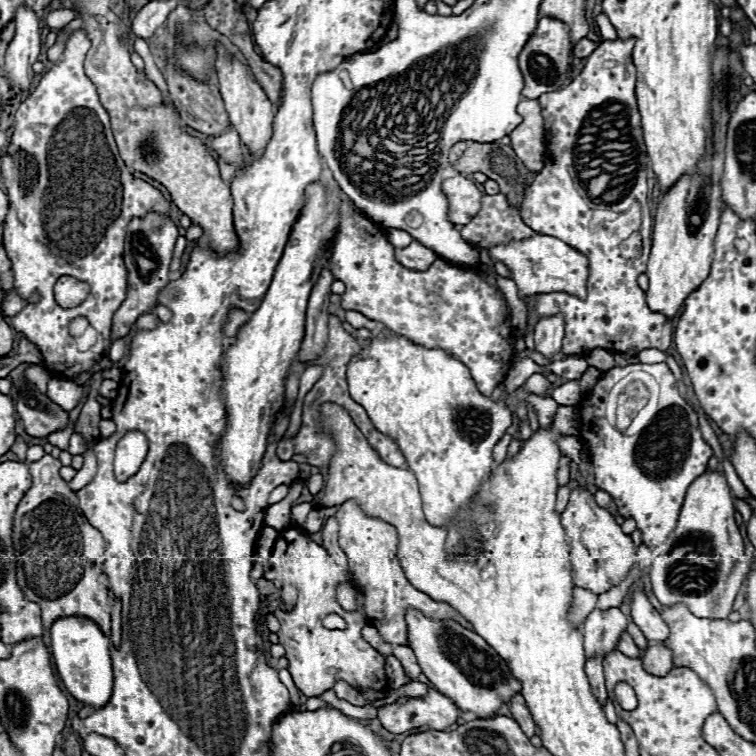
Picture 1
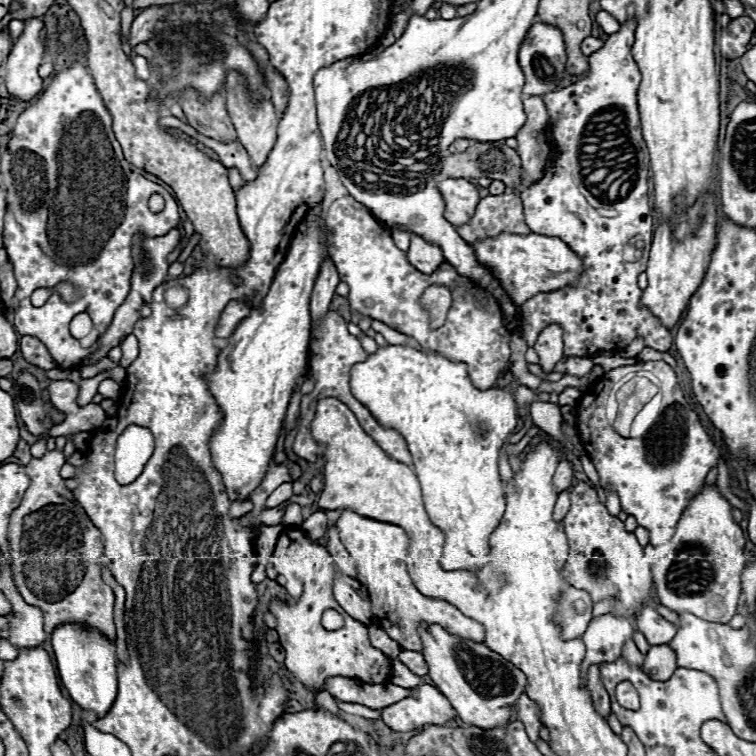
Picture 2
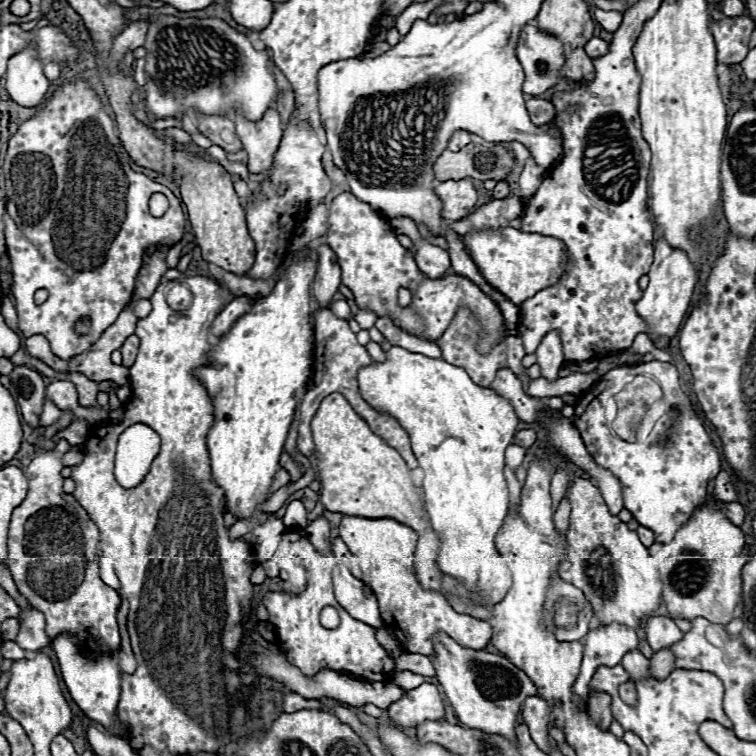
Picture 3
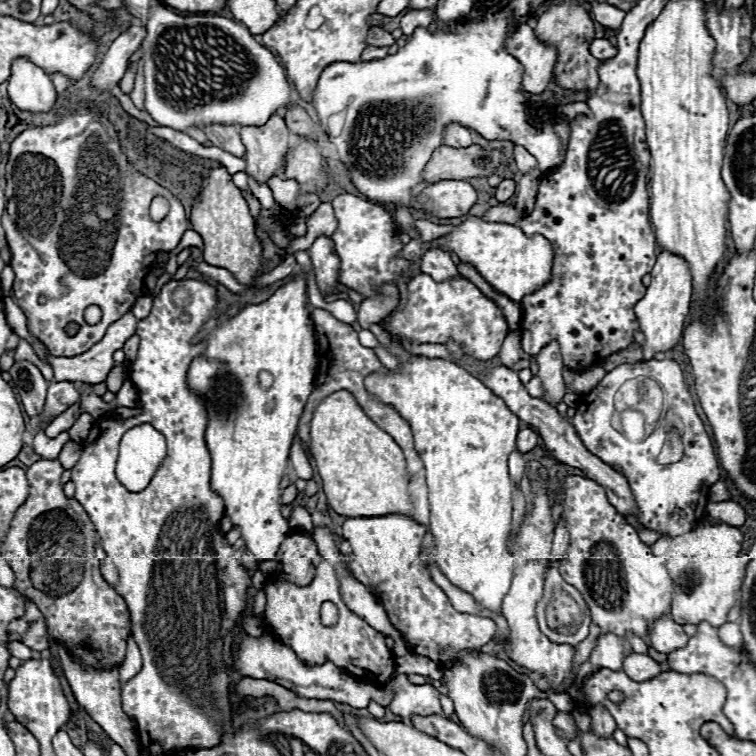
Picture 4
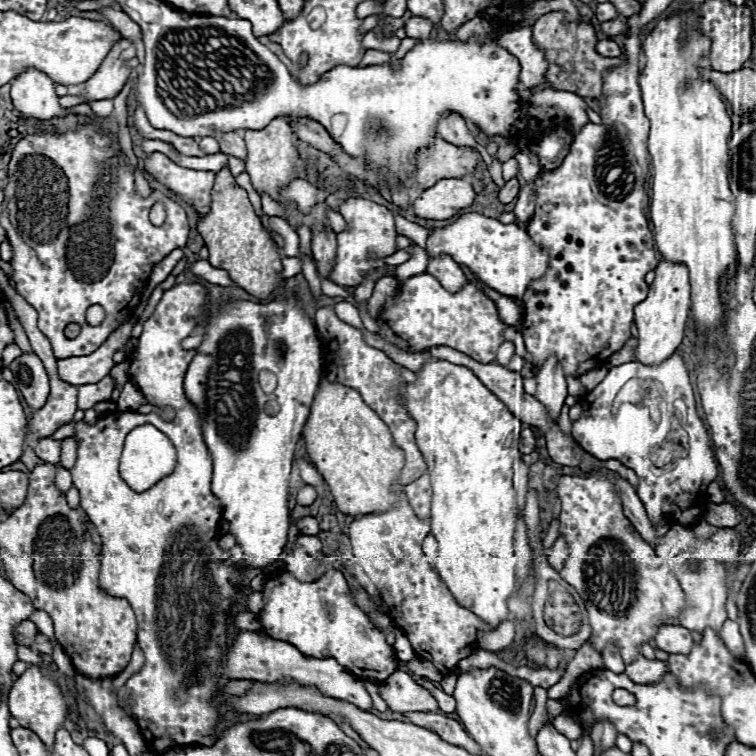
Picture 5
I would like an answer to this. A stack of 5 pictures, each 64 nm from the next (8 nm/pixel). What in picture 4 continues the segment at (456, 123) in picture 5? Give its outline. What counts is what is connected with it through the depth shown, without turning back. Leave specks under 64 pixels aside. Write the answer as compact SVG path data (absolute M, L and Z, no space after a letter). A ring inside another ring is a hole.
M450 124L444 130L444 144L454 148L466 148L472 144L472 134L468 128L462 128L458 124Z

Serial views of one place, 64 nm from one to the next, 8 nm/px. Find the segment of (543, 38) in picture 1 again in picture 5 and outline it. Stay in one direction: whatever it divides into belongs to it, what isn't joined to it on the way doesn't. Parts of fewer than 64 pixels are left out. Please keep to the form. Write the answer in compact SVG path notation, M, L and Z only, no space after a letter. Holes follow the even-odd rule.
M528 26L502 34L498 42L502 48L506 48L520 60L522 66L520 84L524 88L538 88L540 84L544 84L544 76L548 72L548 60L544 58L544 52L534 46L532 30Z

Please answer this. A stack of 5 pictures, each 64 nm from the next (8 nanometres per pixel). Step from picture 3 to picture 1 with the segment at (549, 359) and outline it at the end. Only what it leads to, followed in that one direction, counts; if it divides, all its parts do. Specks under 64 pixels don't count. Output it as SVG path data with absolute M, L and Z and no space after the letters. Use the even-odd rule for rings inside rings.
M554 314L550 318L540 318L534 326L534 342L536 352L542 356L552 356L560 350L564 336L564 318L562 314Z

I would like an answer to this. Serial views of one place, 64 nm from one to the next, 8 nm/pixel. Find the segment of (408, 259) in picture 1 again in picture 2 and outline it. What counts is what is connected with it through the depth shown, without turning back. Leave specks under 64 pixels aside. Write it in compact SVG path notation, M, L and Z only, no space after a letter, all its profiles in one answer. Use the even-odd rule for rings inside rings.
M412 234L412 242L406 252L406 258L416 270L422 270L424 274L432 274L440 264L444 264L442 250L438 246L428 244L416 234Z

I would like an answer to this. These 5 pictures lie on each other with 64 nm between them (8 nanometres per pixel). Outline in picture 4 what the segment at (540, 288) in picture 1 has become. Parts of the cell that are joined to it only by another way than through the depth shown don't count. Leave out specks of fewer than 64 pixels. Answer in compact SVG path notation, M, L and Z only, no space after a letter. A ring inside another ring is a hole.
M472 216L456 226L454 232L446 234L446 244L438 248L454 252L464 262L470 262L480 272L480 276L490 282L490 286L494 286L494 290L506 294L514 302L520 302L526 294L532 294L538 290L538 286L544 286L552 278L552 242L540 234L526 236L518 226L512 224L494 224Z

